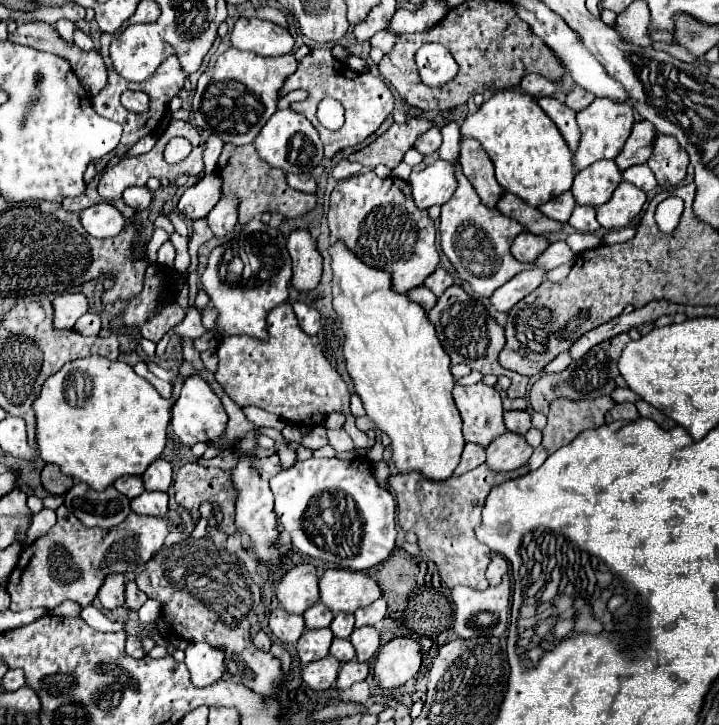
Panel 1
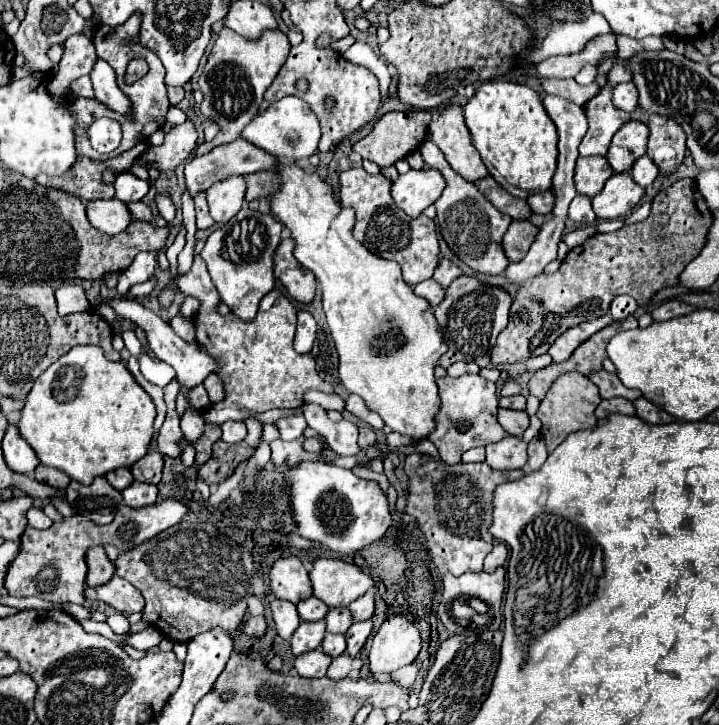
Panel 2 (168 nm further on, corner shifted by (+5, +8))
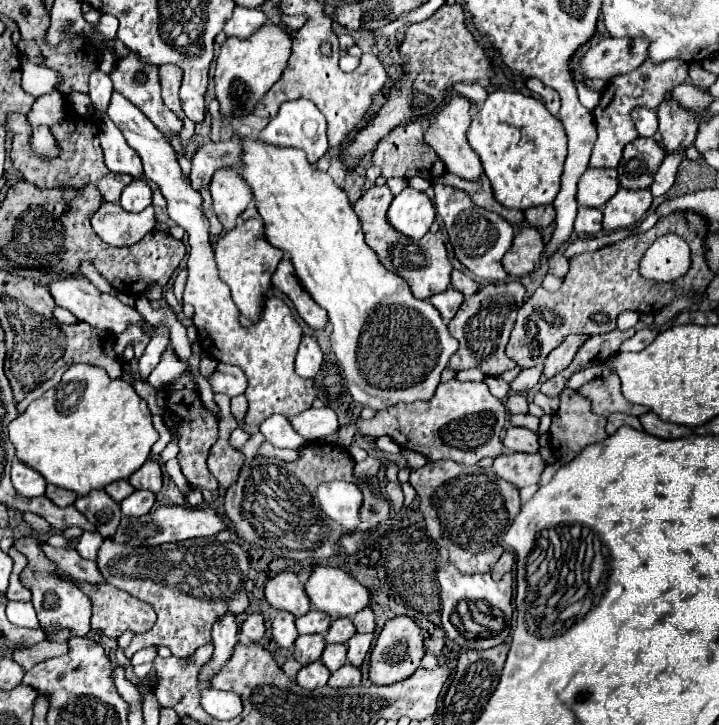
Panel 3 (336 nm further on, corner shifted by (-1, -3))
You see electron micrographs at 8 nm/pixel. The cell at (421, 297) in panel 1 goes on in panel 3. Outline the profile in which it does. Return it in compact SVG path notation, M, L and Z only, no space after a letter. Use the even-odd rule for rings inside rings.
M448 288L446 292L440 292L440 294L434 294L430 298L430 302L438 308L438 312L442 314L444 320L452 320L452 316L456 316L456 312L460 310L460 304L464 302L464 296L460 292L456 292L454 288Z

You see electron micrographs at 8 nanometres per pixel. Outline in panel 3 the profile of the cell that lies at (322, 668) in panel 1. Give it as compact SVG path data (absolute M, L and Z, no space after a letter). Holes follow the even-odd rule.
M318 660L300 668L300 672L296 674L296 684L300 684L300 688L304 690L314 690L326 686L328 678L330 678L330 670Z

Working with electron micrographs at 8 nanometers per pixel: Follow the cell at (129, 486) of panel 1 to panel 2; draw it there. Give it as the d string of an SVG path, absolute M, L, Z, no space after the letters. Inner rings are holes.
M114 469L114 471L110 471L110 473L106 475L106 479L108 479L108 483L110 483L114 489L118 489L118 491L122 491L122 489L126 489L128 485L134 483L134 477L132 477L130 469Z

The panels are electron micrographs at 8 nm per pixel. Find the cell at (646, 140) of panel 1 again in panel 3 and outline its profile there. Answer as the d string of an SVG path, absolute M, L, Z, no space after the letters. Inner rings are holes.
M636 138L630 142L624 148L624 156L618 164L620 186L628 190L648 188L664 156L666 152L654 138Z

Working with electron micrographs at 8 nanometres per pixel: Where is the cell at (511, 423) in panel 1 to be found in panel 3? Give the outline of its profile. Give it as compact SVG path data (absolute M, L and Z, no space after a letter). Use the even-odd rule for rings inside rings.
M508 428L504 446L512 452L538 452L538 434L528 428Z

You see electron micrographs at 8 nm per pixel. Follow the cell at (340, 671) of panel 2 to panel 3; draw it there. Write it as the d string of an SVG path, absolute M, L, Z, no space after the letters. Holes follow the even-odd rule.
M344 664L342 668L338 668L330 680L328 680L328 686L332 688L346 688L346 686L356 686L360 682L362 674L358 668L354 668L352 664Z

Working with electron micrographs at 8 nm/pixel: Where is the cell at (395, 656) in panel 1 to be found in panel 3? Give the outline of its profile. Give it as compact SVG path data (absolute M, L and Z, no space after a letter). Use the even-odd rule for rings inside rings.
M408 616L392 618L384 624L384 628L370 652L368 678L372 684L386 684L386 686L406 680L408 676L412 676L418 670L422 656L424 656L424 636L420 632L420 626Z

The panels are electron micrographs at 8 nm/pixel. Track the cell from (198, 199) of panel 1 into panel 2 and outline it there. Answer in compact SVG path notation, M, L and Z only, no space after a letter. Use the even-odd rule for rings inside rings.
M236 139L232 143L224 143L224 145L214 147L210 153L192 157L186 163L184 179L186 179L186 189L188 189L190 197L196 197L200 191L210 189L210 185L214 185L214 183L218 183L218 181L222 181L226 177L244 175L244 173L256 173L256 171L262 171L262 169L276 171L276 167L278 167L278 159L274 155L268 155L266 151L254 147L252 143L248 143L244 139Z

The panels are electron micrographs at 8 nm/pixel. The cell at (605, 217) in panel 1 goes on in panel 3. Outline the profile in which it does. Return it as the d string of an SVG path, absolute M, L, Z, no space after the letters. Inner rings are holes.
M620 188L604 206L604 230L620 230L636 226L652 206L650 190Z

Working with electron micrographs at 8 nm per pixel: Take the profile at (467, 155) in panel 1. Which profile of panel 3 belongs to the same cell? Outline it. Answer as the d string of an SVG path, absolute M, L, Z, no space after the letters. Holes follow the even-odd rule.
M452 96L448 100L448 104L438 112L438 116L432 118L430 128L424 132L424 142L440 156L440 160L446 164L448 172L458 174L466 180L476 180L476 178L480 178L480 174L484 174L484 170L482 170L482 162L480 162L478 154L470 148L470 144L466 140L466 132L472 122L470 106L472 106L470 100L466 100L462 96Z

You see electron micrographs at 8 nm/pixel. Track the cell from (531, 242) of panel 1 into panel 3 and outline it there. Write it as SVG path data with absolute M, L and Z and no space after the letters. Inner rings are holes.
M524 226L514 236L512 248L504 254L502 266L510 276L516 276L516 278L528 276L540 264L542 252L544 252L544 242L540 232L532 226Z

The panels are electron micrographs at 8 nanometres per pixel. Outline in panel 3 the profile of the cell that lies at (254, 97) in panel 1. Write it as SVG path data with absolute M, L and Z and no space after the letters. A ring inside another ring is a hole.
M266 22L250 38L228 38L216 60L216 98L224 116L242 118L252 112L256 102L270 90L270 86L282 76L286 62L290 58L292 40L286 30L278 24Z

